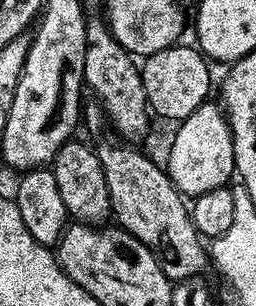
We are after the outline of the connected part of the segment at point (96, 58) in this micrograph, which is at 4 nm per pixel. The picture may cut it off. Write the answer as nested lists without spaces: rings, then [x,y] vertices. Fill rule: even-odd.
[[[93,18],[86,19],[85,29],[87,30],[87,54],[85,55],[85,84],[94,92],[96,103],[101,105],[101,111],[106,117],[117,127],[117,132],[122,141],[137,142],[140,136],[145,136],[149,132],[149,116],[151,117],[151,109],[145,91],[143,90],[143,82],[141,81],[141,70],[138,61],[134,59],[130,52],[123,46],[119,46],[119,42],[111,34],[108,23],[104,19]]]

